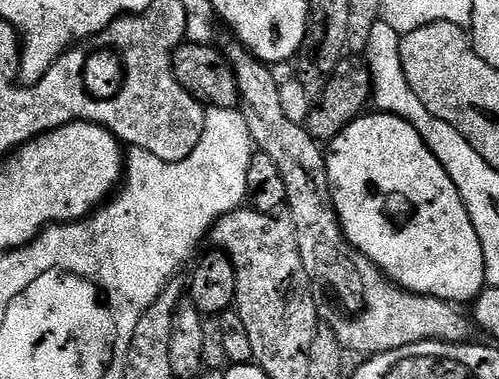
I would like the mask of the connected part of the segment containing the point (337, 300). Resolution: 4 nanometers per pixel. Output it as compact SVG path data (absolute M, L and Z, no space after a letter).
M231 42L223 45L225 59L238 84L240 95L239 107L246 118L246 126L250 126L252 143L259 151L270 154L274 166L278 166L278 174L282 174L282 182L286 182L286 215L294 226L294 234L298 238L298 254L302 254L302 266L306 266L306 274L310 278L310 286L314 294L316 311L319 319L327 328L334 330L334 338L338 338L340 347L345 353L361 352L361 357L377 356L380 352L398 350L402 346L414 346L427 340L445 340L447 344L467 344L473 339L474 324L463 316L457 305L446 300L419 296L398 287L393 280L384 275L384 271L366 254L359 252L344 237L336 207L332 201L332 188L328 184L328 161L326 152L317 141L313 140L304 124L295 124L286 118L282 111L282 102L278 99L280 85L277 77L272 77L273 69L254 53L248 51L243 44Z

